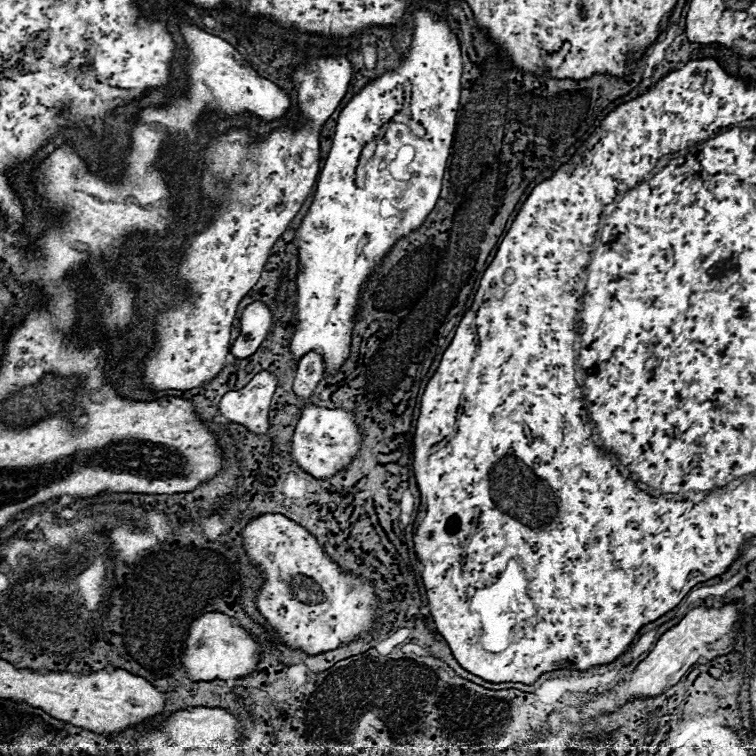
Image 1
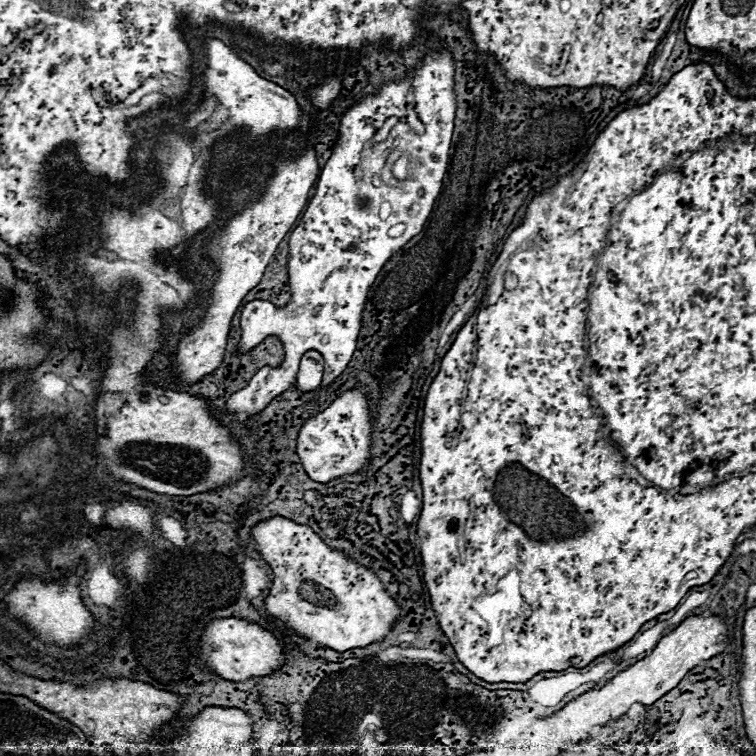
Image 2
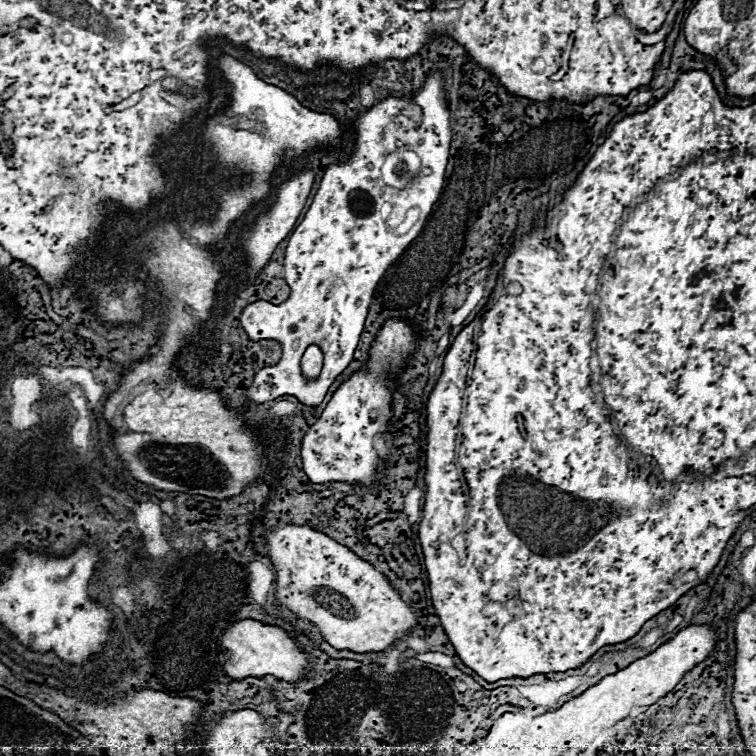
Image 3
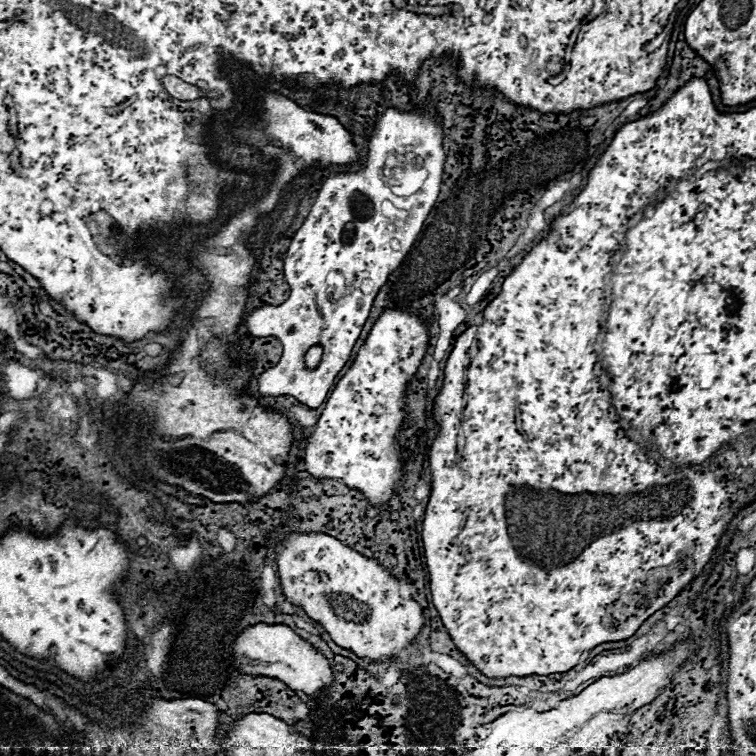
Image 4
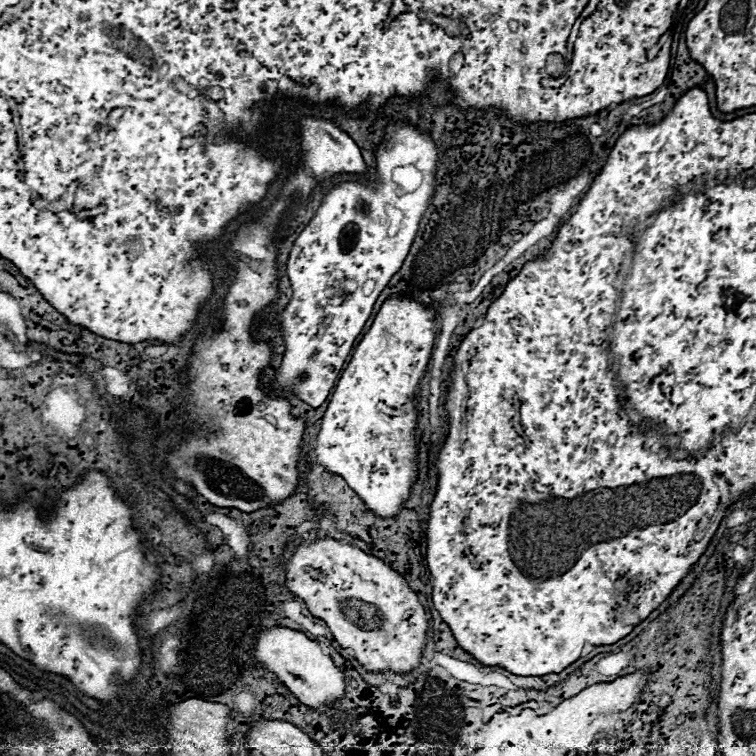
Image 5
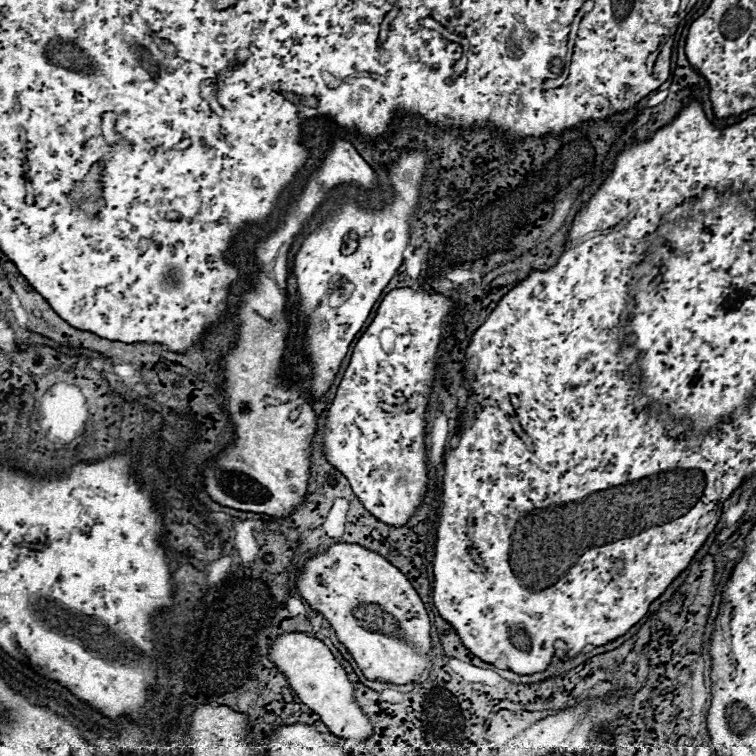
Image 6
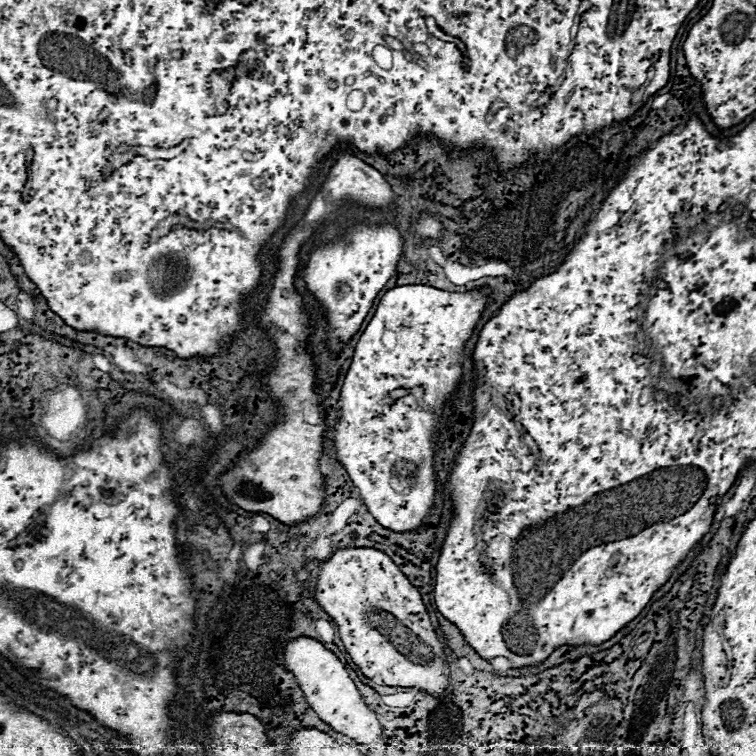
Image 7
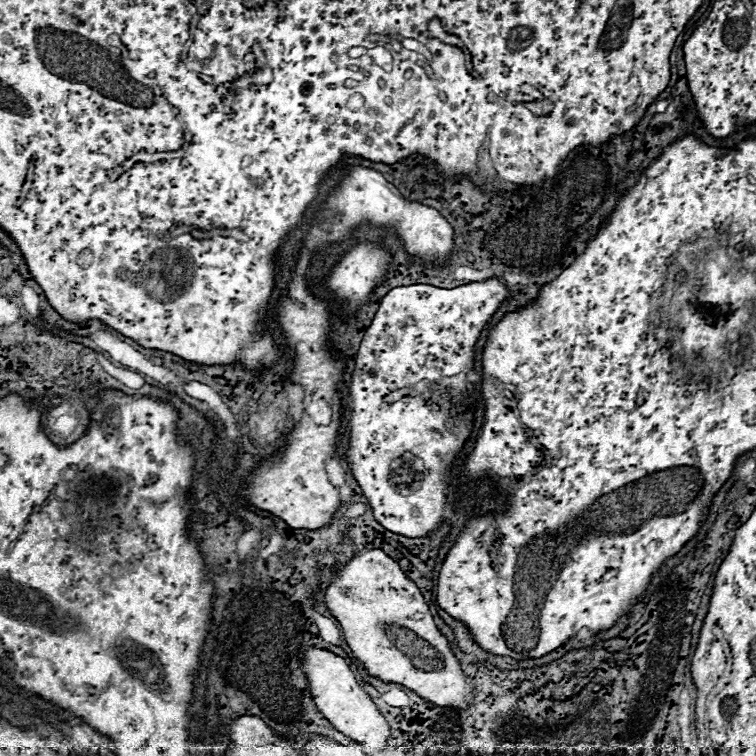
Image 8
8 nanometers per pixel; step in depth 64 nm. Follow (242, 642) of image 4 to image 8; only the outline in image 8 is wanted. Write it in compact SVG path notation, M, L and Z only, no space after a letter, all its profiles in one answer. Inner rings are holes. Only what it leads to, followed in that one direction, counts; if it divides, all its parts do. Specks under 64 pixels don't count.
M308 648L306 656L302 658L302 668L308 678L312 698L322 712L322 716L344 736L348 736L352 742L360 746L374 746L382 748L390 740L390 726L386 718L380 714L378 706L372 702L372 698L364 692L364 688L354 678L354 672L346 664L344 658L320 650L320 648Z

